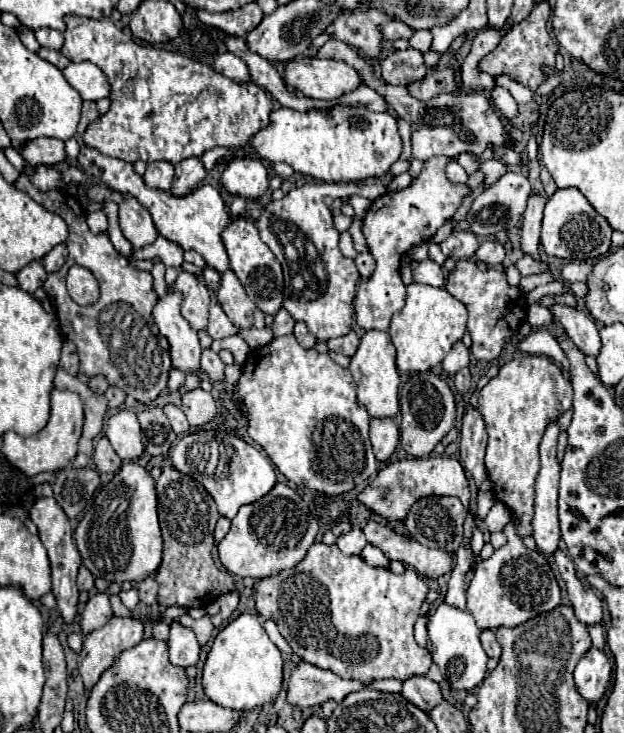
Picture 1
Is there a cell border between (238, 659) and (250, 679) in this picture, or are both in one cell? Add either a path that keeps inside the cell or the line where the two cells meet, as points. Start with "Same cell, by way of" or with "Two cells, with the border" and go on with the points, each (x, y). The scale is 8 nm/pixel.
Same cell, by way of (243, 669)

